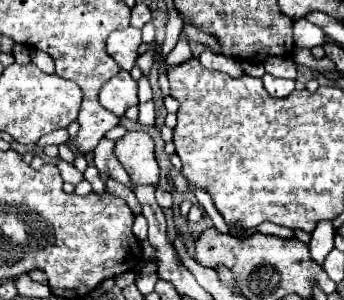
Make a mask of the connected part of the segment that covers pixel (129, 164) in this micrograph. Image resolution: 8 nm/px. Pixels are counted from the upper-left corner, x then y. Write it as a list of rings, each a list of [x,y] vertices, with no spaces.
[[[132,131],[116,141],[118,161],[128,171],[134,185],[158,185],[160,167],[154,157],[154,141],[148,133]]]

